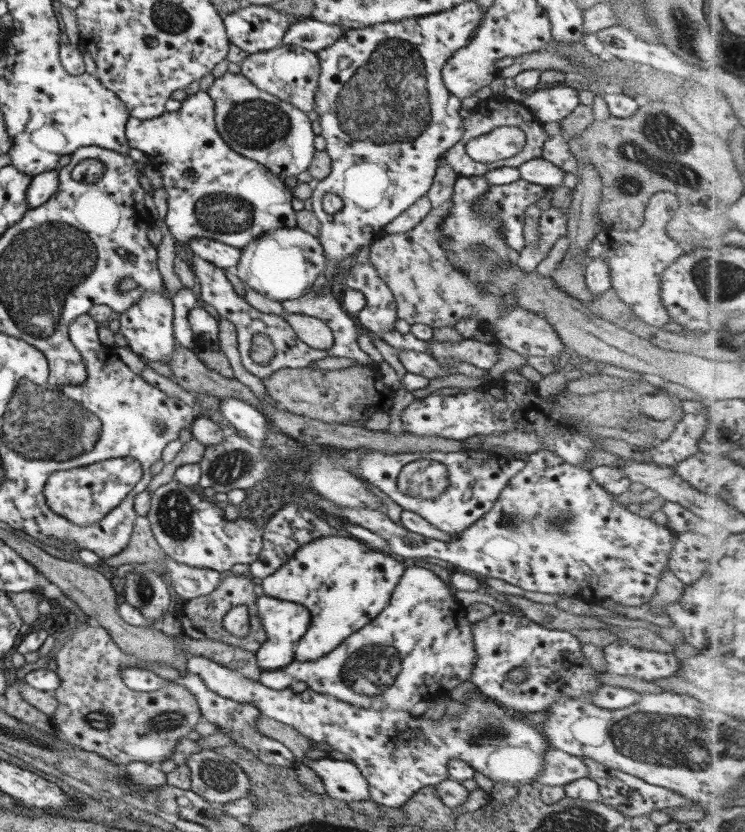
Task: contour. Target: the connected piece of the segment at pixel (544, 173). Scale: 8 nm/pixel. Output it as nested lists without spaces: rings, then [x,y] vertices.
[[[542,156],[527,160],[517,169],[520,171],[520,178],[526,182],[554,188],[563,185],[565,171]]]

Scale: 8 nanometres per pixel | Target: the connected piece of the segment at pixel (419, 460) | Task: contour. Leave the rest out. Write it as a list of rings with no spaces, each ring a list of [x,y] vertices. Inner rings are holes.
[[[416,456],[403,466],[398,478],[399,491],[416,498],[439,498],[448,485],[447,466],[423,456]]]

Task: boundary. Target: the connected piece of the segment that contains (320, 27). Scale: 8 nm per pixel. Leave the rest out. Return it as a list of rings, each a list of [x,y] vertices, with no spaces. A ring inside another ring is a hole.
[[[306,18],[291,24],[282,37],[281,45],[296,45],[317,53],[332,44],[336,44],[347,28],[341,24],[326,24],[319,20]]]

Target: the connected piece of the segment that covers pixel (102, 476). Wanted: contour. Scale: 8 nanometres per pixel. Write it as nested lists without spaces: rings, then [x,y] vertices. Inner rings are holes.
[[[131,457],[112,458],[67,471],[53,472],[43,493],[54,512],[66,517],[76,525],[92,525],[112,512],[141,479],[141,464]]]

